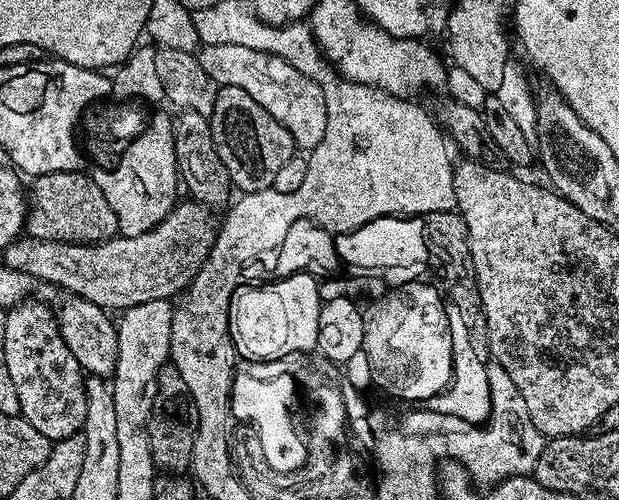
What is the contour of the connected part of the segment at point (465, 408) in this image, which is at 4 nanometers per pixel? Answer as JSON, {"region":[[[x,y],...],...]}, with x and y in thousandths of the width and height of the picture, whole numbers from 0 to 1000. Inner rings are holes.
{"region":[[[580,686],[580,698],[574,698],[574,706],[567,710],[567,732],[570,738],[570,768],[580,778],[588,792],[590,812],[583,814],[586,822],[593,818],[596,822],[609,822],[609,826],[628,826],[628,822],[658,822],[658,830],[709,830],[709,834],[725,834],[725,838],[735,838],[742,842],[745,850],[751,846],[751,858],[758,862],[767,858],[767,862],[780,862],[784,870],[790,870],[790,854],[796,854],[796,830],[800,828],[800,802],[793,802],[790,796],[796,790],[796,772],[801,768],[798,760],[788,758],[784,752],[784,742],[777,734],[769,734],[754,712],[748,706],[738,710],[738,732],[729,738],[729,746],[735,746],[735,754],[725,756],[719,782],[712,788],[712,802],[703,798],[703,806],[667,806],[664,810],[664,822],[661,822],[661,810],[658,802],[645,802],[645,798],[632,798],[628,788],[619,786],[609,770],[606,770],[606,754],[603,754],[603,742],[599,742],[599,730],[593,730],[593,710],[590,702],[583,706],[582,698],[590,698],[586,686]]]}

